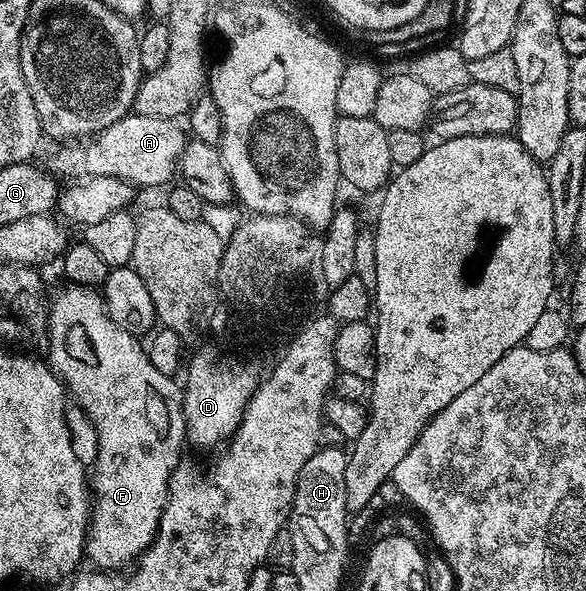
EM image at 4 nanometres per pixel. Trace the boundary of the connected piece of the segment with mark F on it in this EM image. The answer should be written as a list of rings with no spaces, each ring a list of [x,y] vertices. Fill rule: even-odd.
[[[67,286],[64,292],[56,294],[55,301],[50,301],[49,311],[47,313],[47,322],[45,325],[46,340],[47,353],[45,353],[45,359],[47,363],[50,364],[51,369],[63,381],[68,393],[74,399],[76,396],[79,399],[80,406],[87,411],[87,416],[91,419],[92,426],[95,427],[95,440],[99,443],[99,449],[95,452],[95,473],[92,471],[89,476],[89,484],[93,489],[93,511],[87,533],[85,556],[88,561],[92,560],[95,563],[92,565],[96,569],[119,570],[138,560],[139,555],[155,541],[155,531],[159,528],[161,514],[165,510],[169,480],[173,474],[173,470],[178,466],[181,457],[184,455],[183,448],[185,449],[187,423],[185,422],[185,414],[183,413],[183,393],[180,385],[177,383],[176,377],[168,376],[163,368],[153,366],[153,362],[149,362],[146,347],[142,343],[139,345],[140,337],[136,333],[117,327],[113,322],[113,318],[109,318],[103,297],[96,289]]]

